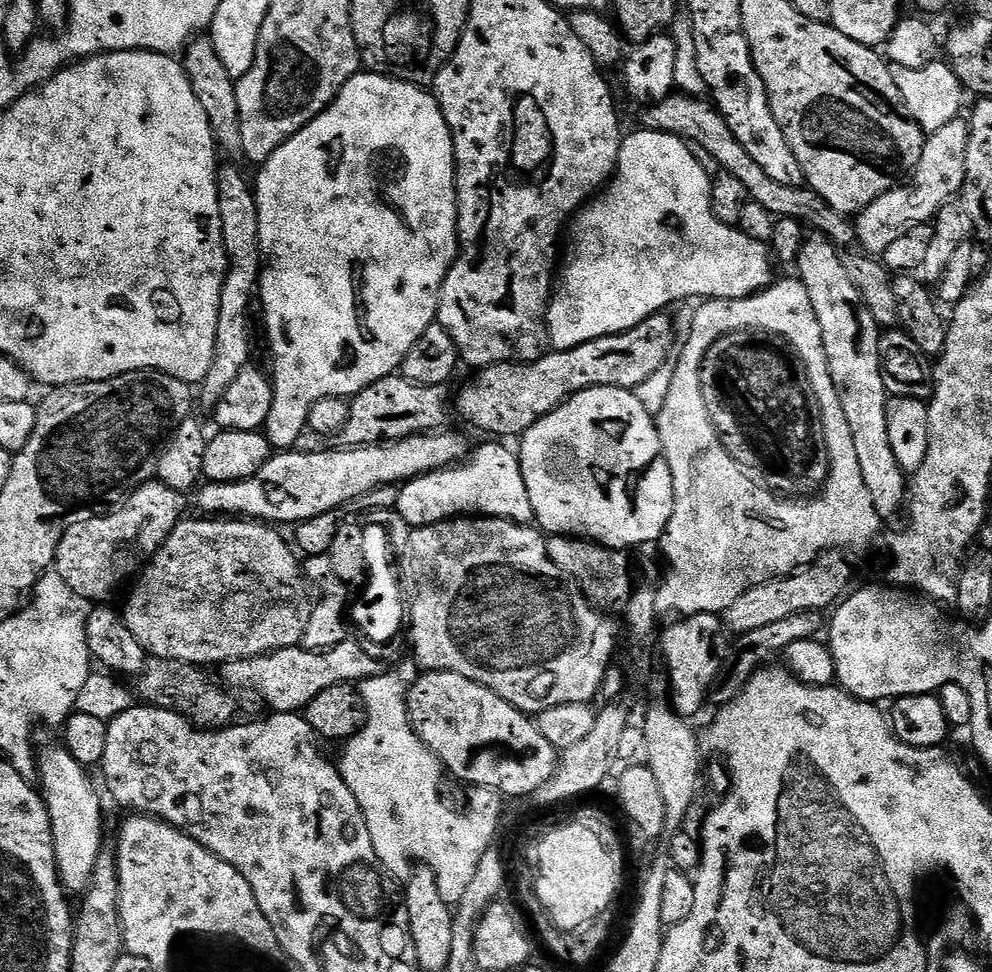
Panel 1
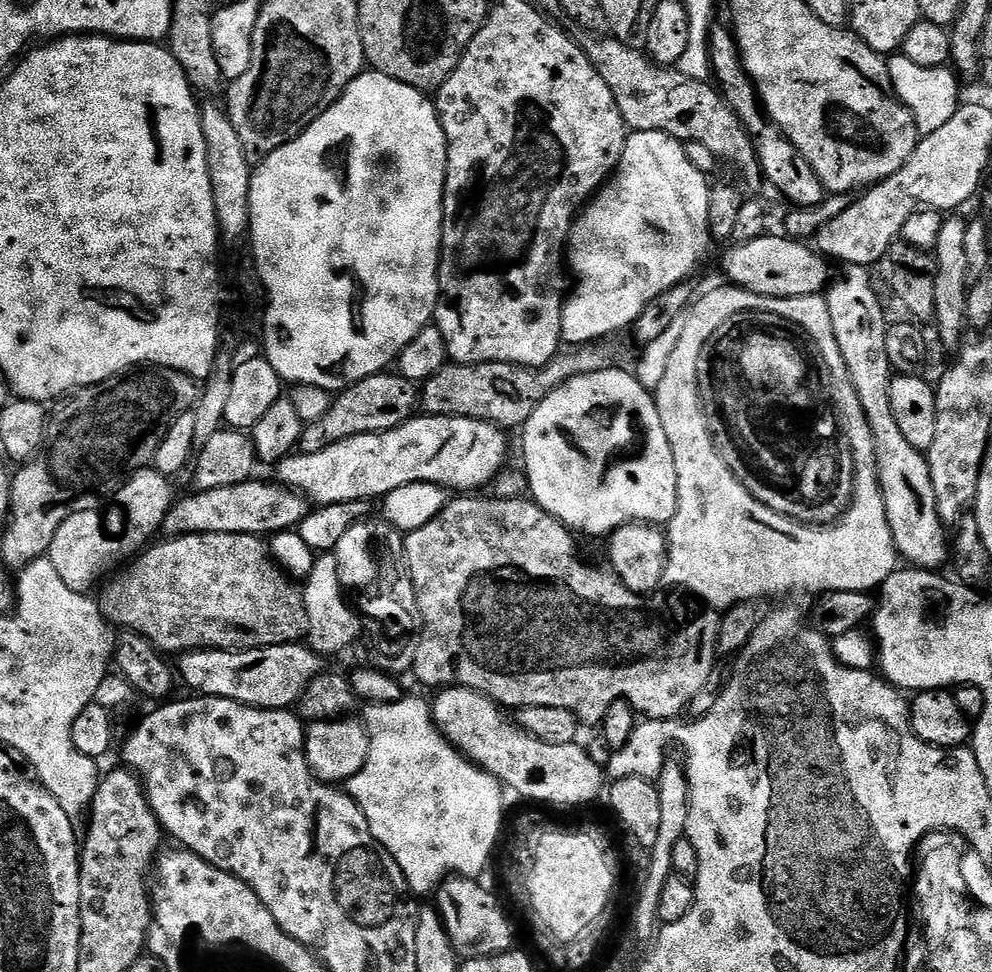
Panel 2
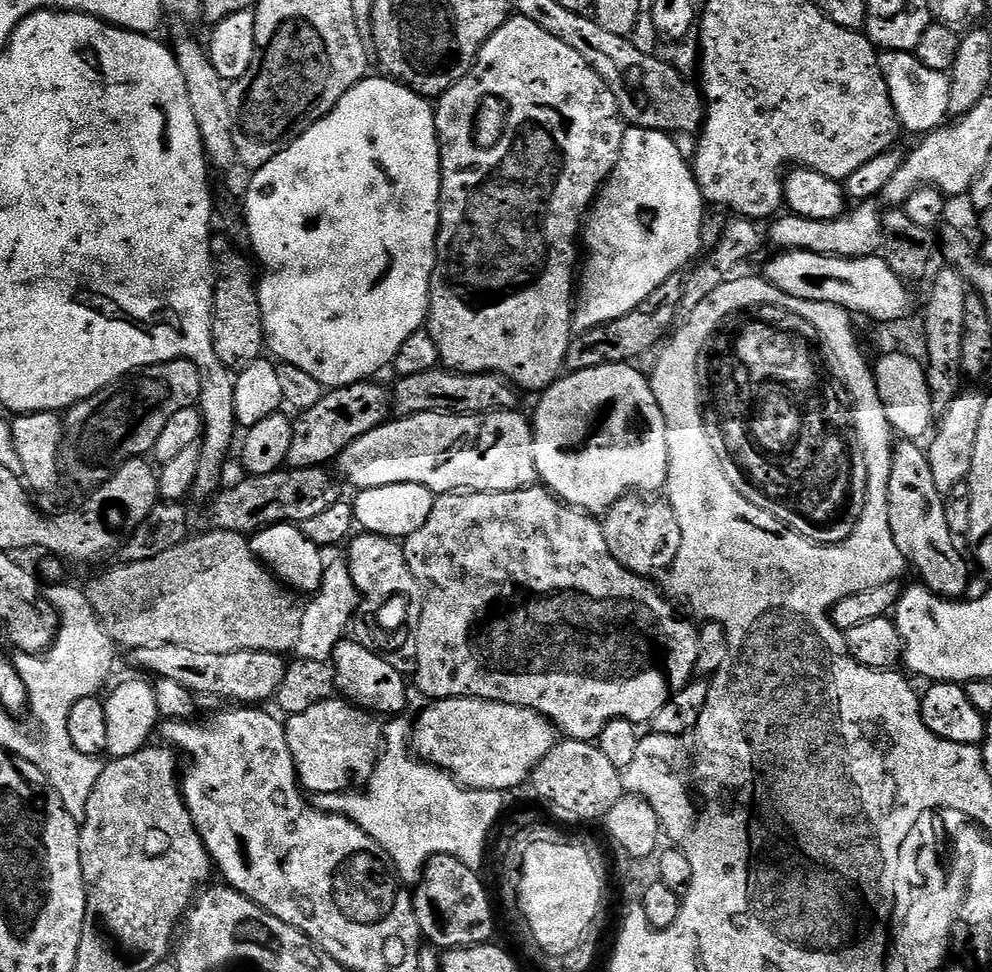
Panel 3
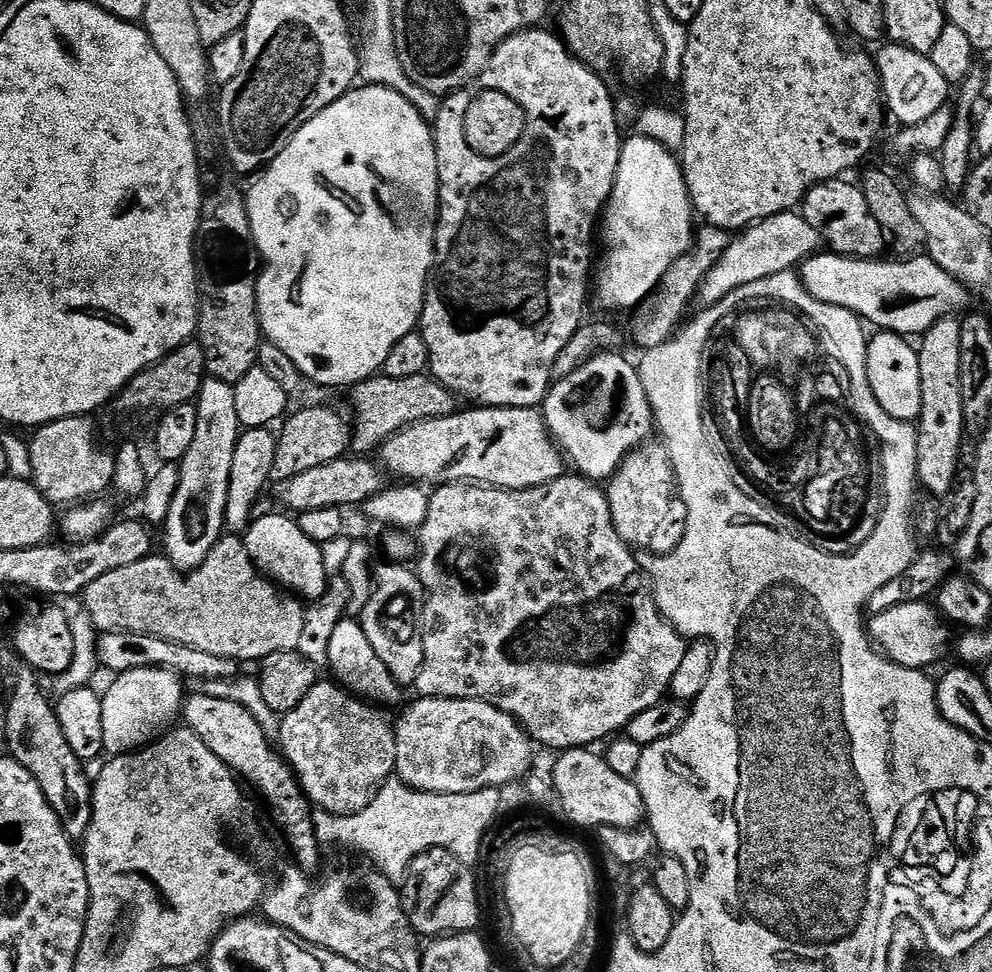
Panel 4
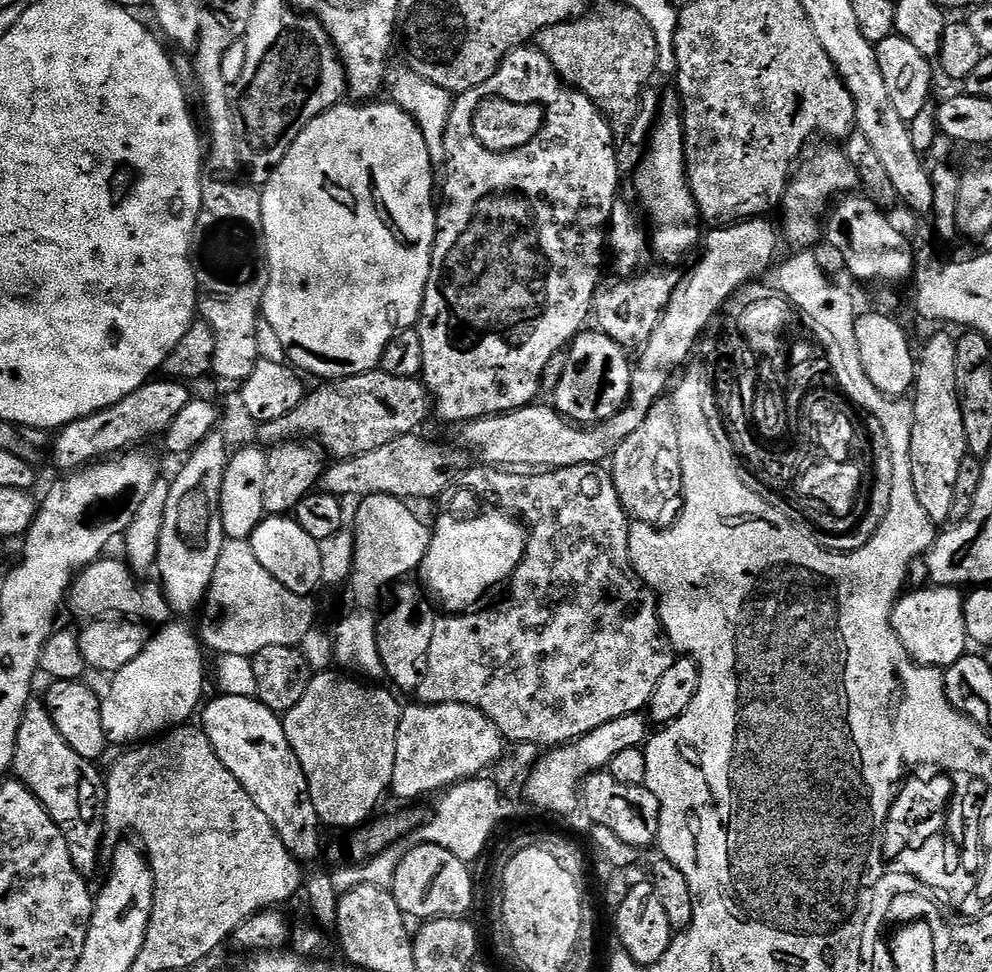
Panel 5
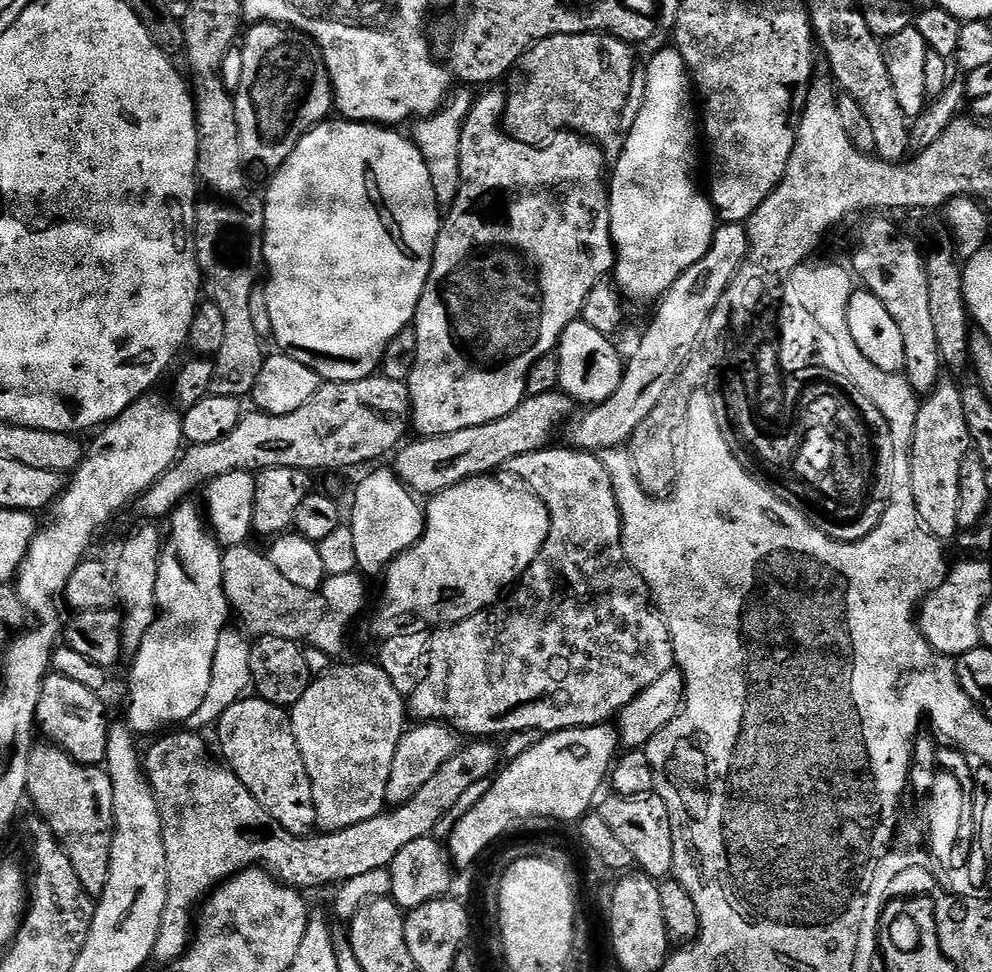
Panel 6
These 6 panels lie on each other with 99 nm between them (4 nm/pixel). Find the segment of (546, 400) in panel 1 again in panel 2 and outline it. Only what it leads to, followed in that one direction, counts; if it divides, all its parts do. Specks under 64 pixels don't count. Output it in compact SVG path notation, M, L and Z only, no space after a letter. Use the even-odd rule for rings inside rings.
M608 342L579 345L575 350L561 350L544 368L523 368L517 364L486 362L485 364L445 364L434 378L425 380L418 392L418 408L426 416L474 418L496 424L505 430L519 429L538 410L542 398L570 378L582 374L598 374L617 367L616 352Z

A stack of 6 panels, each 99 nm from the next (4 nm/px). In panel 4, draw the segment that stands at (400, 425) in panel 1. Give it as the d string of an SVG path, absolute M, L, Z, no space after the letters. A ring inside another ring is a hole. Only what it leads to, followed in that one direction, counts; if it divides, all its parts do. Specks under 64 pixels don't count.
M312 404L294 412L278 428L272 471L272 480L276 482L306 474L306 470L314 470L314 466L345 459L352 446L354 420L347 411L344 413L342 409L331 408L328 404Z

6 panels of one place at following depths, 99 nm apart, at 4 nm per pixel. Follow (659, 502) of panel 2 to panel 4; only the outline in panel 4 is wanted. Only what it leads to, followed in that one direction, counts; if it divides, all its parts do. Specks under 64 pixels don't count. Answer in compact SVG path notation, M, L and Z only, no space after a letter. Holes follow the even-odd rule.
M605 350L570 378L555 381L542 405L548 433L579 475L607 482L627 456L654 432L654 413L646 398L637 365Z

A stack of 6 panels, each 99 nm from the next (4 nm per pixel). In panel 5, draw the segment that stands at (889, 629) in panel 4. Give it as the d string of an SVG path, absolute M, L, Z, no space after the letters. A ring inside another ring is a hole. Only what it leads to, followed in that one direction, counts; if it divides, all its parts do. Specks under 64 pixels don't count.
M927 586L917 592L905 591L892 611L892 625L910 658L928 668L949 668L966 655L970 641L966 634L965 593L959 587Z

